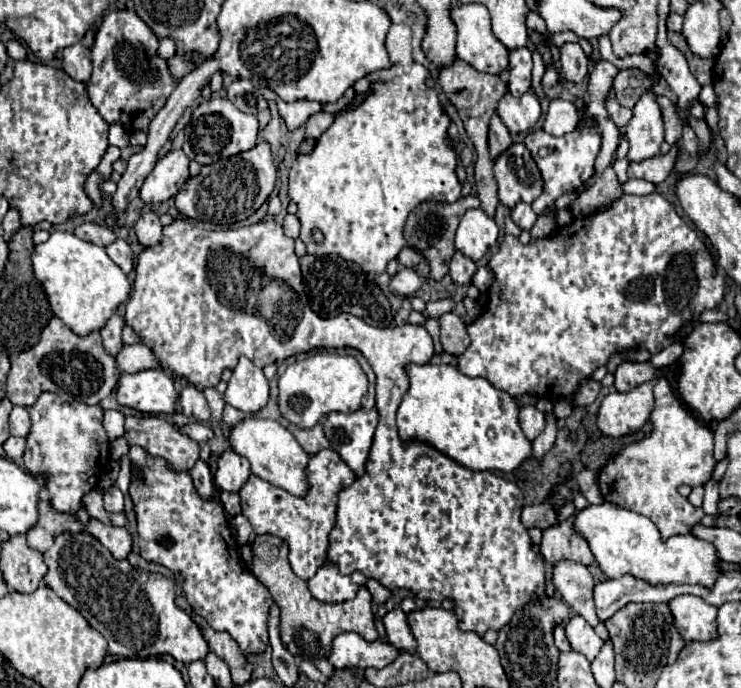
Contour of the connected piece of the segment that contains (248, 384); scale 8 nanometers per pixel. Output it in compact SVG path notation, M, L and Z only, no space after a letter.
M240 357L224 397L228 405L244 413L258 413L270 397L268 379L264 377L262 369L256 367L248 357Z

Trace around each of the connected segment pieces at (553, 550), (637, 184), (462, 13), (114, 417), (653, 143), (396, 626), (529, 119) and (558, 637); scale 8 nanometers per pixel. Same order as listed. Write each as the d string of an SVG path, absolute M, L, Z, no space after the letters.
M568 517L554 527L544 529L540 551L548 563L556 563L562 559L570 559L590 567L594 563L594 555L584 537L580 537L574 529L574 519Z
M630 179L628 183L622 185L624 193L634 193L634 195L652 195L656 193L656 187L650 181L644 179Z
M468 3L468 5L456 5L452 7L452 23L456 25L456 57L472 65L476 71L482 73L500 73L502 69L508 69L508 49L492 35L490 29L490 15L484 5Z
M106 411L104 429L106 429L110 441L114 441L116 437L122 437L124 435L124 415L120 411Z
M646 91L634 105L634 115L628 123L626 139L630 143L630 163L642 163L660 155L660 143L664 141L664 125L654 93Z
M394 609L384 617L384 627L390 643L402 653L416 653L416 639L406 623L406 613L402 609Z
M510 93L498 103L498 115L512 135L528 131L540 119L540 101L534 93L524 93L520 99L514 99Z
M558 625L554 629L554 643L556 643L558 651L562 651L562 653L568 653L572 649L570 643L568 643L568 639L566 639L566 633L564 633L564 627L562 625Z

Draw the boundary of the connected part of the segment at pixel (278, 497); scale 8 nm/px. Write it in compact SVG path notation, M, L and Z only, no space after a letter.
M322 449L316 455L312 455L306 465L306 483L308 483L306 497L294 497L284 489L278 489L268 481L262 481L256 475L250 475L246 485L240 489L242 515L250 521L254 533L270 533L286 541L290 547L288 559L290 559L292 571L300 579L308 581L310 577L316 575L318 567L326 561L328 533L334 527L336 495L338 491L350 487L354 481L356 481L354 473L342 461L342 457L334 449Z

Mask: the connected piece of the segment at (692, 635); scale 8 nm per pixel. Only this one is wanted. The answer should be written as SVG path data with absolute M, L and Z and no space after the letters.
M678 595L668 605L684 641L714 641L718 637L718 607L696 595Z

